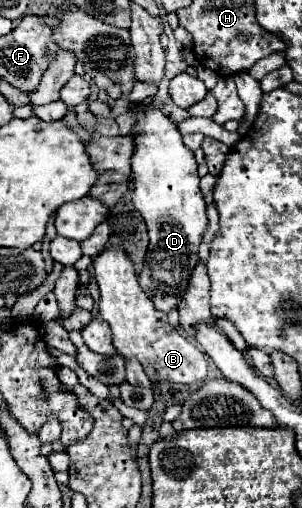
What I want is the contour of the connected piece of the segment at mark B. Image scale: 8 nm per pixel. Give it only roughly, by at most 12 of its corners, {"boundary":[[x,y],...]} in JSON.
{"boundary":[[123,248],[93,258],[99,316],[151,382],[195,384],[205,354],[157,312]]}

